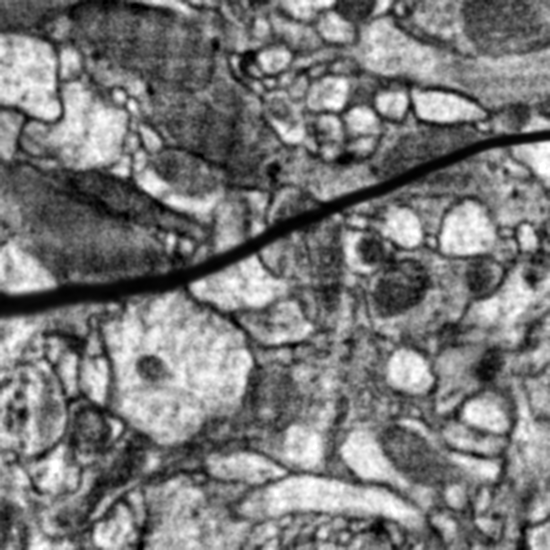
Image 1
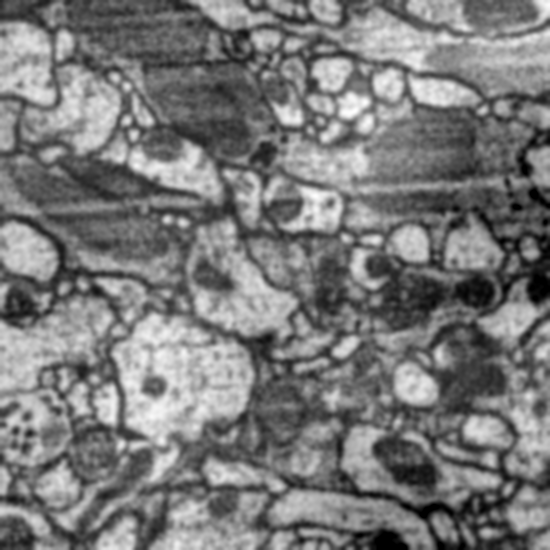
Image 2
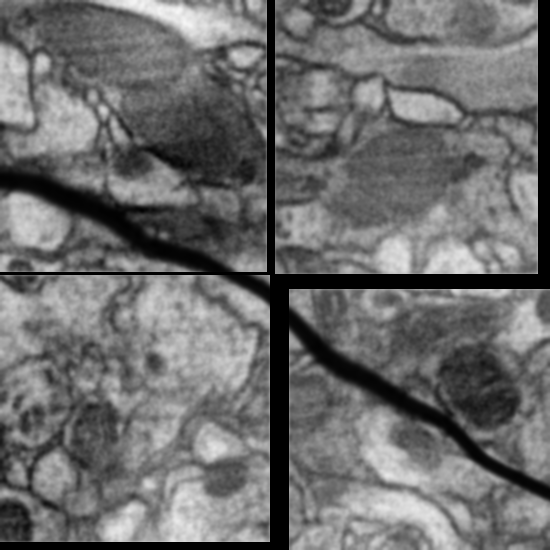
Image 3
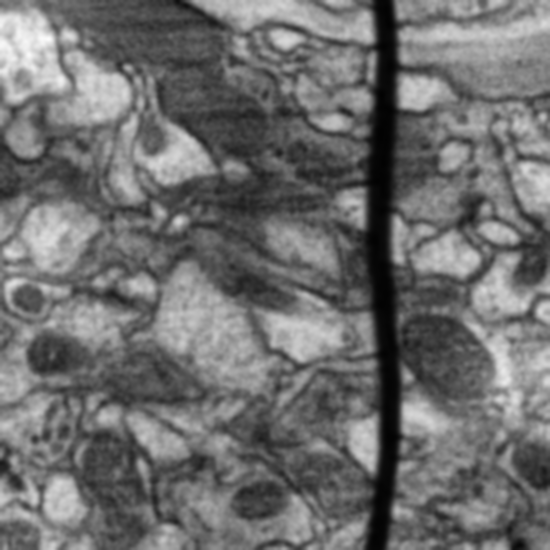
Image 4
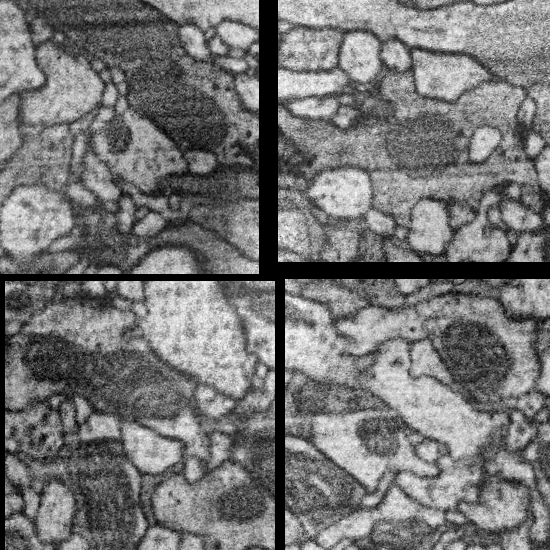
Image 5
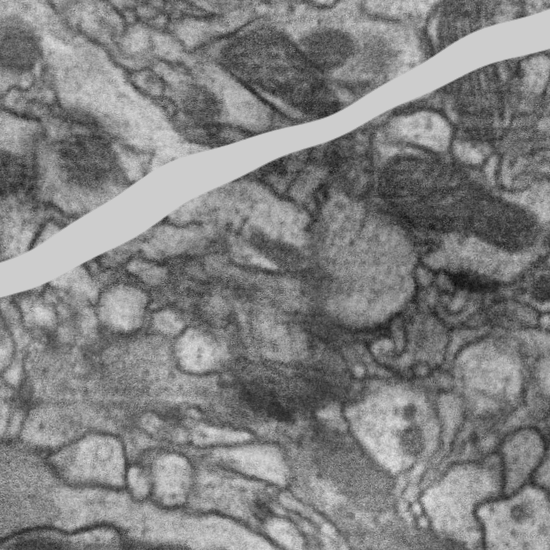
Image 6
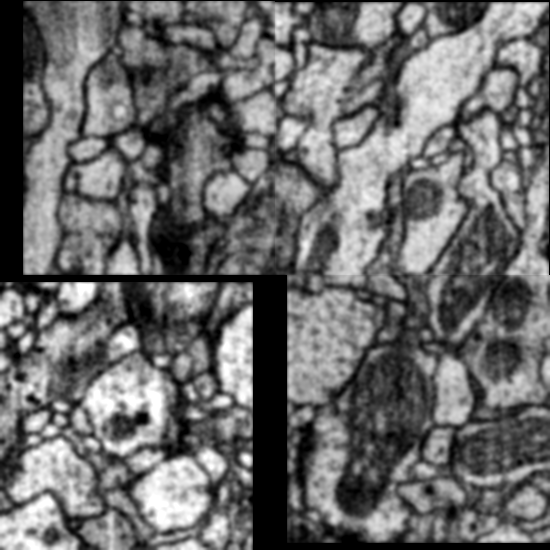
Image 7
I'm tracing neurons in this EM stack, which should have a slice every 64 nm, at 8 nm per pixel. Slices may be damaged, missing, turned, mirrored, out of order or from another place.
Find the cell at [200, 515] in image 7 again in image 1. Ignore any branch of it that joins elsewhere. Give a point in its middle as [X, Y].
[25, 280]

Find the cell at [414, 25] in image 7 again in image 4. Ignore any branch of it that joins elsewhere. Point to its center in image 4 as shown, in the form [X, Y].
[547, 412]

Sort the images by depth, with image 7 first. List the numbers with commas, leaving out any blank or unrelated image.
7, 6, 5, 4, 3, 2, 1

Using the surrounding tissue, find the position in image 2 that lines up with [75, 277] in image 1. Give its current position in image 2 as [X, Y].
[68, 252]

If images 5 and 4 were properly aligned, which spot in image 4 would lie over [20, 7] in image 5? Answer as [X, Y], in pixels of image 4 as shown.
[44, 8]

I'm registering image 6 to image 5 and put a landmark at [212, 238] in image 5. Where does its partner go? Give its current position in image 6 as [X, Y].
[324, 330]

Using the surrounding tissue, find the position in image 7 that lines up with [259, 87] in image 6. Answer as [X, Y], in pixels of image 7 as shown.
[454, 249]

